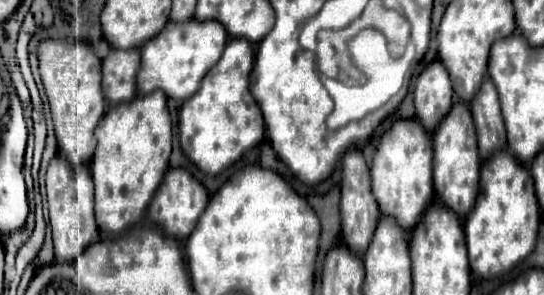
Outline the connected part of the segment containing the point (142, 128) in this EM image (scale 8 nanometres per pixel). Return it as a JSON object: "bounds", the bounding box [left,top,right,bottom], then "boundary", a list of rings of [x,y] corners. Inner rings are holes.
{"bounds":[91,91,173,235],"boundary":[[[153,91],[109,107],[97,125],[95,137],[97,149],[91,175],[95,181],[97,225],[103,233],[117,235],[141,219],[169,167],[173,133],[165,93]]]}

